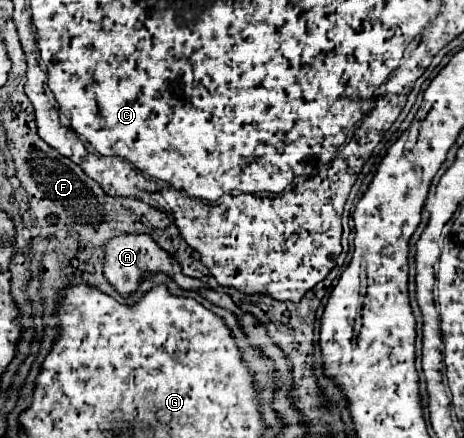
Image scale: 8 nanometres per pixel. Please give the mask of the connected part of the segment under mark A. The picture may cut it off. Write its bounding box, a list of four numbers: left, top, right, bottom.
[103,234,215,298]

